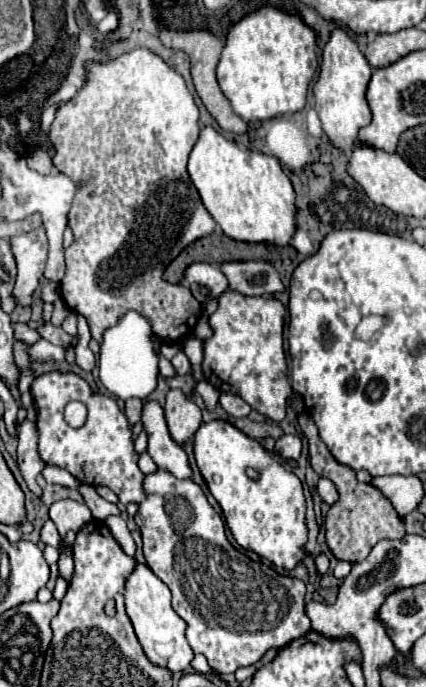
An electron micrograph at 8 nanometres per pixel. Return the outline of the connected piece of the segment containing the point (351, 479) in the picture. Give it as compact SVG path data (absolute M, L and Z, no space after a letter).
M302 412L298 416L300 429L308 440L310 448L310 466L318 476L324 476L334 482L334 486L340 492L340 500L330 508L326 514L326 542L330 550L334 552L336 560L348 560L348 562L362 562L370 550L380 542L380 540L400 540L406 534L404 522L390 504L390 500L372 484L360 484L356 480L356 474L352 468L336 462L332 454L328 452L326 444L320 440L318 430L314 420L310 418L308 412Z

